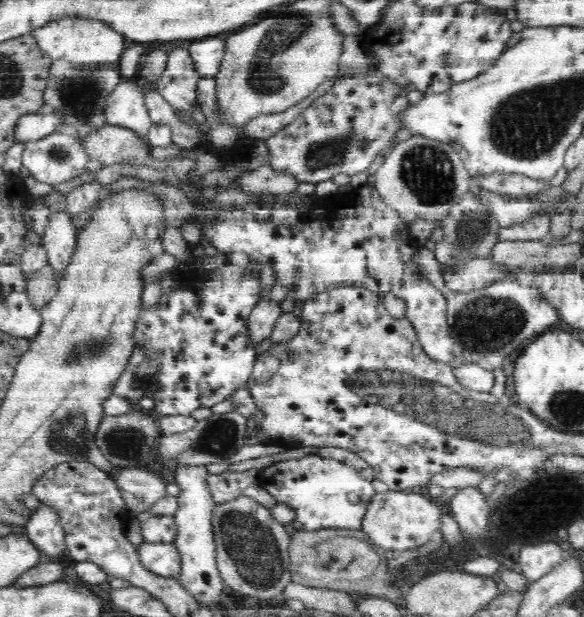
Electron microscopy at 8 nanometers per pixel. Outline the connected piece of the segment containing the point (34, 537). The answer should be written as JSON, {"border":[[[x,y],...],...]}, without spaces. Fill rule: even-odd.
{"border":[[[41,503],[35,513],[31,513],[29,521],[23,529],[34,547],[39,549],[43,560],[58,560],[65,546],[65,533],[58,512],[47,503]]]}

